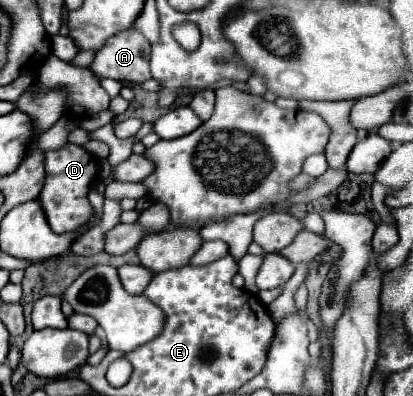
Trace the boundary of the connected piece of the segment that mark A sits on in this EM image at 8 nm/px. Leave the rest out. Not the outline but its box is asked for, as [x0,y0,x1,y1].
[91,30,149,82]

